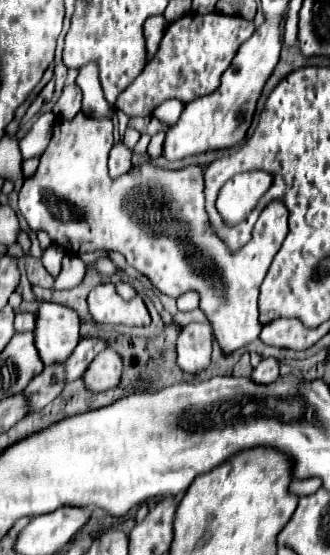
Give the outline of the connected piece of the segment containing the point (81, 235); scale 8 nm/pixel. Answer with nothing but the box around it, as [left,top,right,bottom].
[20,112,284,354]

